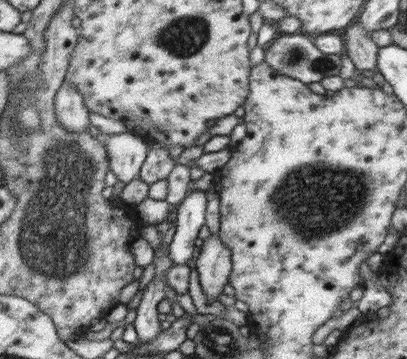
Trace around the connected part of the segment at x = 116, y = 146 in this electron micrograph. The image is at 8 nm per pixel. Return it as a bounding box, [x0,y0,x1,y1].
[100,132,149,184]

